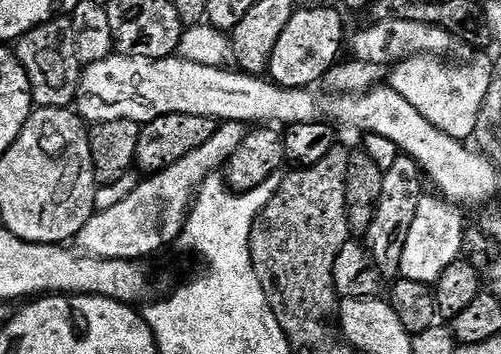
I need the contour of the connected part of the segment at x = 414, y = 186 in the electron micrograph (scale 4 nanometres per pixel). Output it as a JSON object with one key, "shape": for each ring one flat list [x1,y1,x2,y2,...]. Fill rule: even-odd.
{"shape":[[399,154,392,167,382,172,384,185,380,188,380,205,376,205,376,213,372,217,372,225,368,225,364,236,364,246,370,254,370,262,374,270,383,280,393,281,399,278,404,257,404,241,408,241,408,229,412,229,412,217,416,217,416,205,423,199,422,181,424,172,418,162,409,155]]}

